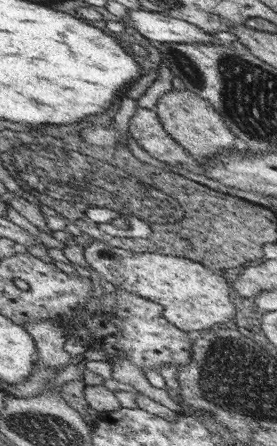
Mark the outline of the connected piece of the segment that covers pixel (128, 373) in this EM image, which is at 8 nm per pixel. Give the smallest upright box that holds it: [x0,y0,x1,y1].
[111,359,169,404]

